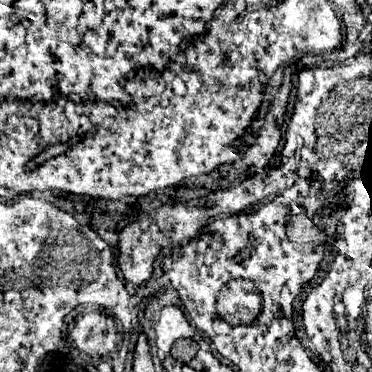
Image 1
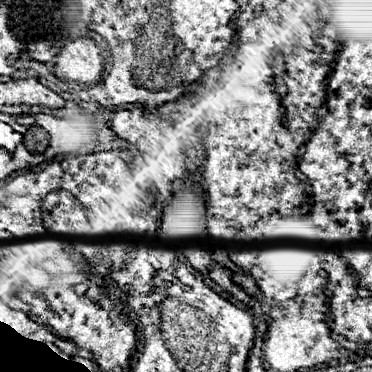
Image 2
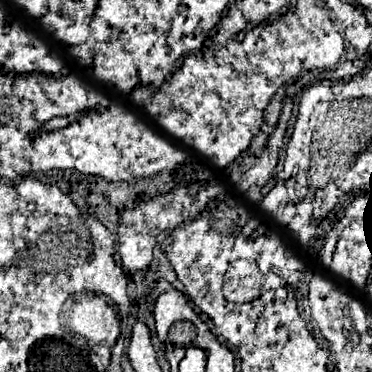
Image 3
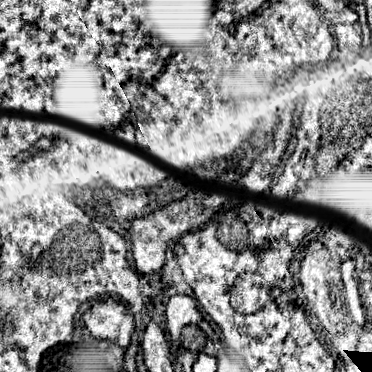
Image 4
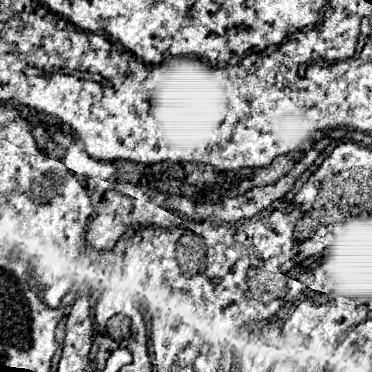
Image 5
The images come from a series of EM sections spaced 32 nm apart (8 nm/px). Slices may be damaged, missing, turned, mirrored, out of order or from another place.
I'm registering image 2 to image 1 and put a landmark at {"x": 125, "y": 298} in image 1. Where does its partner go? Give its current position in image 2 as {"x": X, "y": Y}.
{"x": 103, "y": 103}

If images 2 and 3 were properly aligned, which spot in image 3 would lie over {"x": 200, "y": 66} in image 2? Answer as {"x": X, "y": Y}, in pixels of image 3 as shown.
{"x": 61, "y": 201}

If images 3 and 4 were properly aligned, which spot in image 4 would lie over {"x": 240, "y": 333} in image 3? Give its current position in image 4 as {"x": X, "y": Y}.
{"x": 247, "y": 345}

